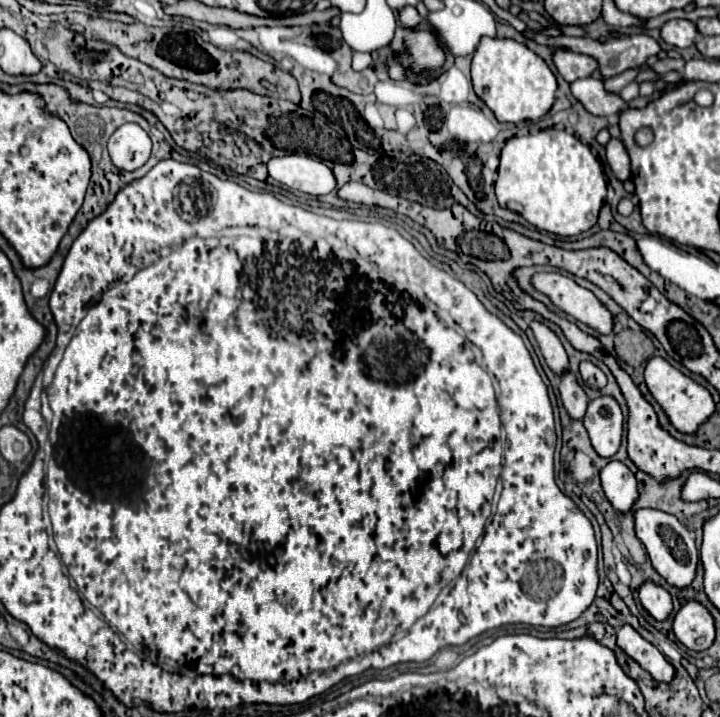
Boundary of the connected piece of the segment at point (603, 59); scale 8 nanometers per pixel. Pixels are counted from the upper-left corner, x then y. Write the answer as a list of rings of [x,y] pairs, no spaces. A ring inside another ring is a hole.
[[[526,30],[524,32],[526,38],[538,42],[538,44],[544,44],[548,48],[566,48],[566,50],[572,50],[572,52],[580,52],[580,54],[588,54],[592,56],[596,62],[598,62],[598,68],[602,72],[602,80],[608,80],[612,76],[618,76],[622,74],[624,70],[628,68],[638,68],[642,64],[646,64],[646,60],[650,56],[656,56],[660,52],[660,44],[646,36],[646,34],[638,34],[638,36],[620,36],[620,38],[608,38],[606,42],[598,42],[598,40],[590,40],[590,38],[570,38],[570,36],[546,36],[546,34],[540,34],[540,32],[532,32],[532,30]]]

